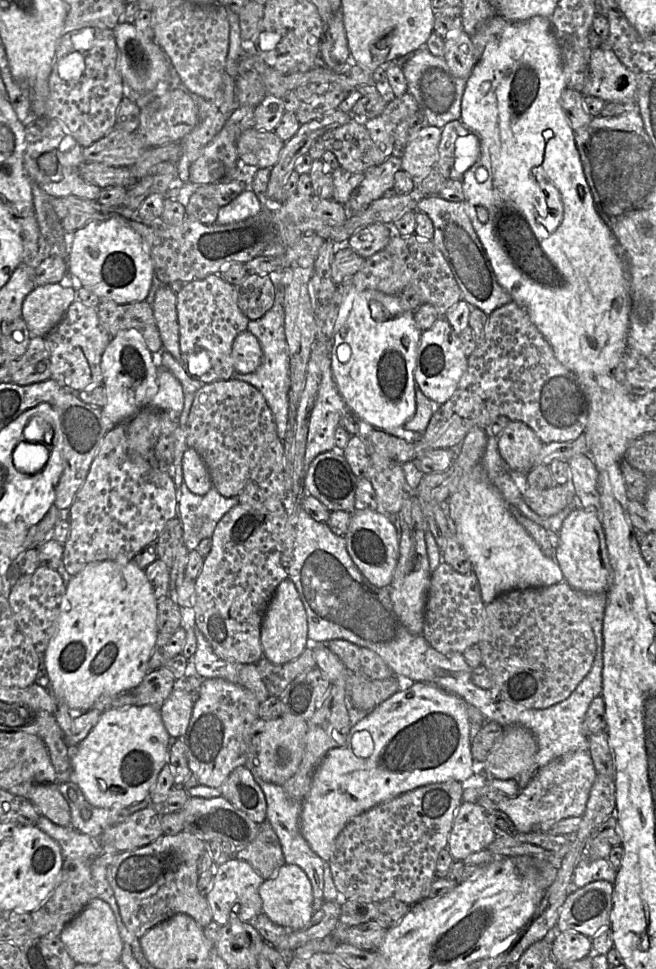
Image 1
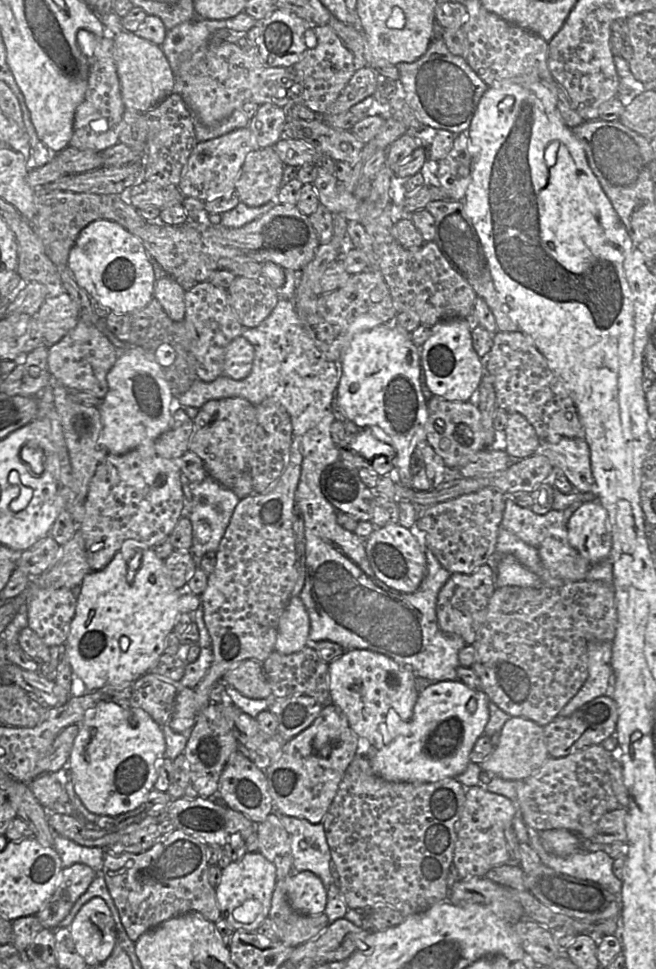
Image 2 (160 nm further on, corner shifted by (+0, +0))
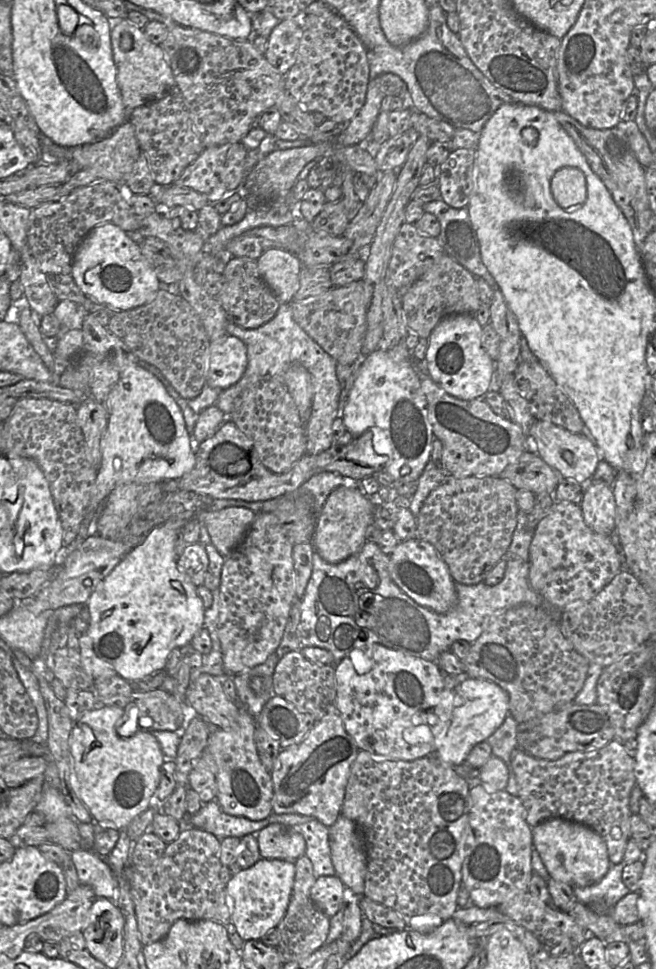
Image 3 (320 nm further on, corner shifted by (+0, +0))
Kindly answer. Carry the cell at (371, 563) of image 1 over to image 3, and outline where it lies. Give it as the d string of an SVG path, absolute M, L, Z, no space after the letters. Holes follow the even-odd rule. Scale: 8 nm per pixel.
M421 538L400 541L388 555L388 571L395 584L421 606L444 614L457 604L455 581L435 547Z

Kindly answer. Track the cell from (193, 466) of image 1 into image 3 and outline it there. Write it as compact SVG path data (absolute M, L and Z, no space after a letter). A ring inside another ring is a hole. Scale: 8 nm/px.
M143 363L120 371L119 380L108 396L108 423L101 441L101 462L86 517L81 522L75 540L67 546L69 554L89 536L91 520L96 514L98 519L98 510L115 487L129 482L179 479L196 464L181 409L162 382L144 368Z

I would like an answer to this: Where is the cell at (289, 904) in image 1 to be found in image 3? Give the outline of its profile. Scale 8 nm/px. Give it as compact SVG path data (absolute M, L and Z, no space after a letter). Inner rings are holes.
M337 875L318 877L311 888L314 904L329 918L334 916L346 901L347 890Z

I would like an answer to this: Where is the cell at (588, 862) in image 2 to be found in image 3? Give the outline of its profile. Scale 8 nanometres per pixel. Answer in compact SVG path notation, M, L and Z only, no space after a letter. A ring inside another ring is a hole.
M624 863L612 864L606 875L587 887L572 887L576 899L597 915L610 915L615 904L630 890L622 882Z

